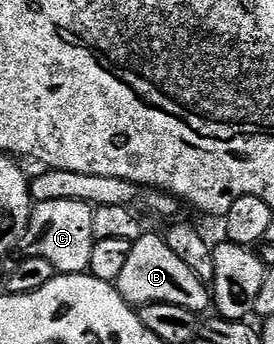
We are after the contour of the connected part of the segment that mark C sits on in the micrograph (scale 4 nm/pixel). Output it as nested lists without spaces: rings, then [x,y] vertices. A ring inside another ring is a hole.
[[[44,201],[34,203],[30,224],[24,233],[20,251],[25,258],[44,257],[59,275],[80,275],[89,272],[95,237],[92,221],[95,208],[84,201]]]

